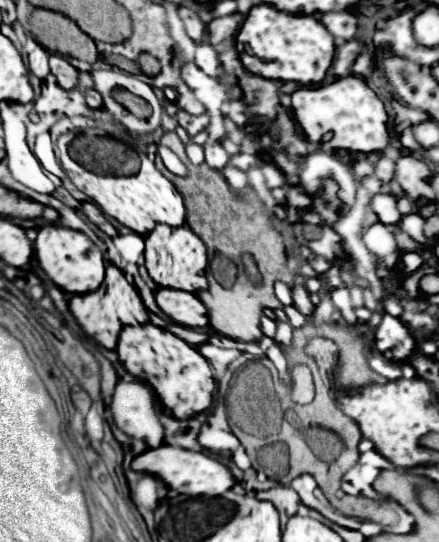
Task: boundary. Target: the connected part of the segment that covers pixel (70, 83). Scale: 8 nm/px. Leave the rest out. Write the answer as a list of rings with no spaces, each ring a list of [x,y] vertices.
[[[53,53],[49,57],[49,67],[51,67],[51,73],[57,77],[57,83],[63,87],[63,89],[75,89],[77,87],[77,77],[79,77],[79,71],[61,55]]]

